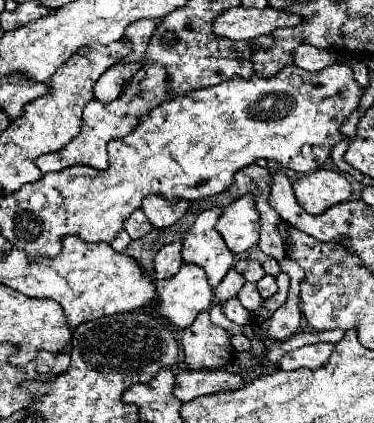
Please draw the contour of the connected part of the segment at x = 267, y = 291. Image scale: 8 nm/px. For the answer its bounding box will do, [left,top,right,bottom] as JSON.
[257,276,277,298]

